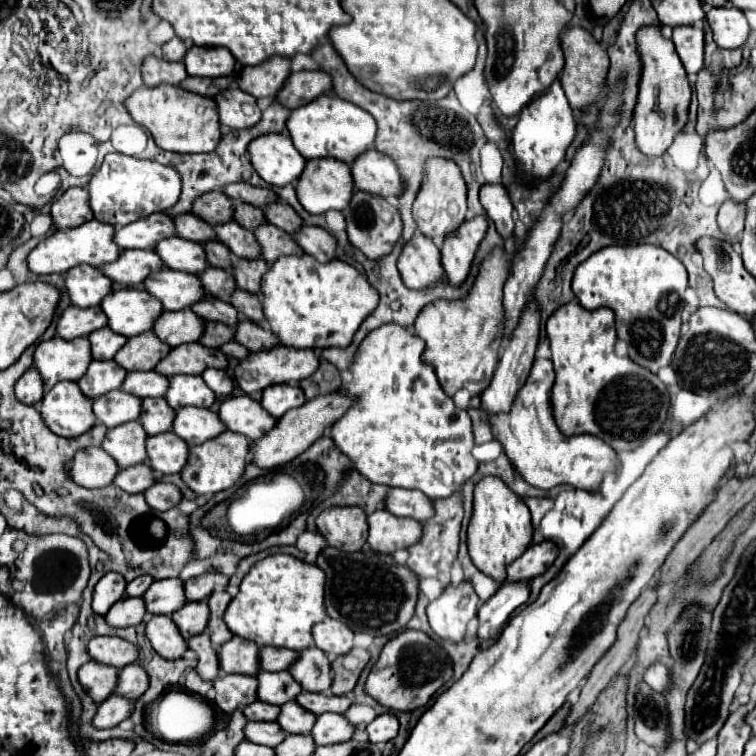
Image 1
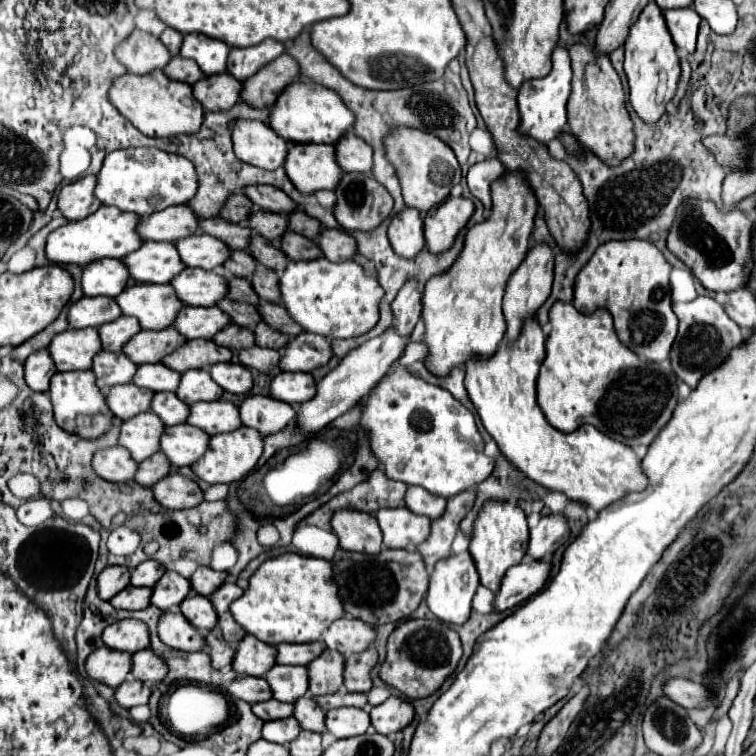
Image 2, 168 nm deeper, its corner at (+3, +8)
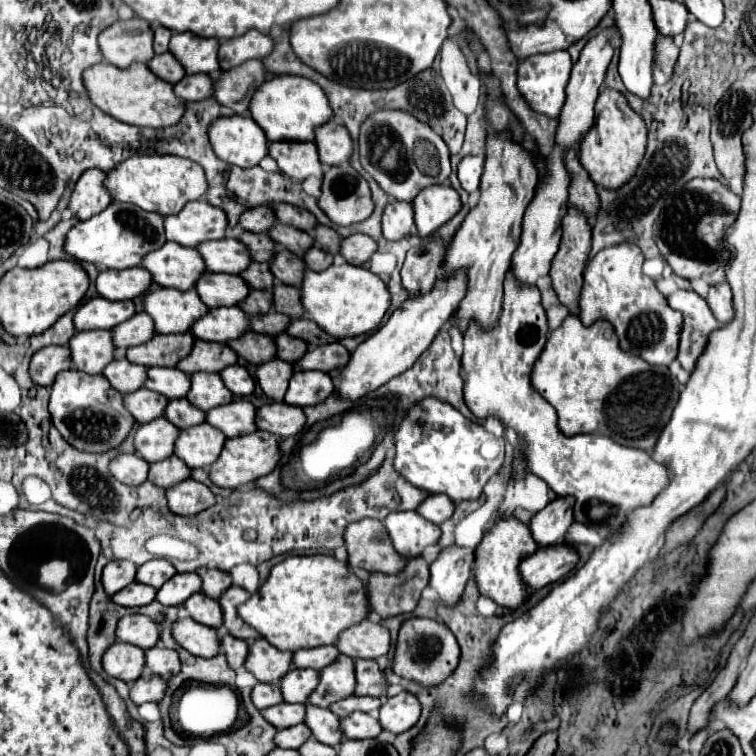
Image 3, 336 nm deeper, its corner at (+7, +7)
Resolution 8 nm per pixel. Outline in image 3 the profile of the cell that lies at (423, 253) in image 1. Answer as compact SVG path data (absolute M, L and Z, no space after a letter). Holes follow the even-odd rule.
M390 199L382 215L382 233L388 241L400 241L414 229L414 211L410 203Z

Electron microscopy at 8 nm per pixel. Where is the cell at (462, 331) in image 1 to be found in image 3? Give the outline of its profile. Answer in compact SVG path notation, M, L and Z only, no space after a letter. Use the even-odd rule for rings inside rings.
M488 133L486 165L480 181L480 201L454 233L442 263L442 279L450 279L458 271L464 271L468 279L466 295L454 311L462 333L466 333L472 321L476 321L484 331L494 329L498 323L502 307L502 283L510 269L512 253L520 243L522 217L534 199L538 183L540 175L538 167L534 167L534 159L530 159L522 147L514 147L510 139Z

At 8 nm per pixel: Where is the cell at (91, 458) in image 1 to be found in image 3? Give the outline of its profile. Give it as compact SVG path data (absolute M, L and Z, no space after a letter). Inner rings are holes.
M120 453L110 461L110 473L124 485L138 485L146 481L148 463L134 453Z

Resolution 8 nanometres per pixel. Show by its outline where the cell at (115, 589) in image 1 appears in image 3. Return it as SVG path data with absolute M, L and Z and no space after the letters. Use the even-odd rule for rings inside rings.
M110 561L104 567L104 573L102 573L104 591L108 595L114 595L116 591L130 585L134 581L134 575L136 575L136 565L134 563L130 563L130 561Z

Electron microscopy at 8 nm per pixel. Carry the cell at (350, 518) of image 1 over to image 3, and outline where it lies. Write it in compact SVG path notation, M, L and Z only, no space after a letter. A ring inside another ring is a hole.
M376 519L350 523L344 531L344 545L348 549L348 563L364 571L398 573L406 565L394 551L382 521Z

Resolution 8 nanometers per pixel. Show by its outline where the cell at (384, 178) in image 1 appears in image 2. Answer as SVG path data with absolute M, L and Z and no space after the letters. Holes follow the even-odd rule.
M348 130L336 142L336 162L344 172L370 172L372 168L372 148Z

